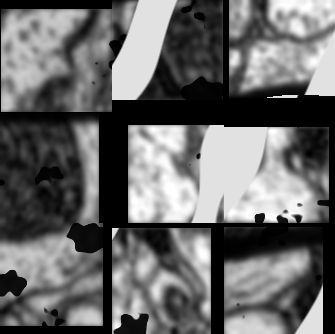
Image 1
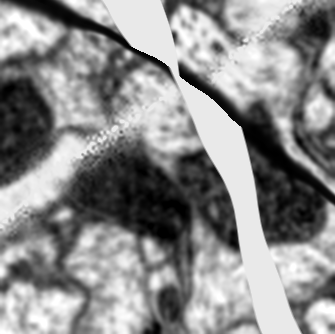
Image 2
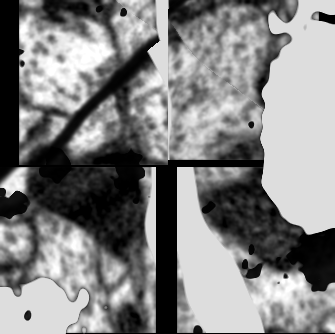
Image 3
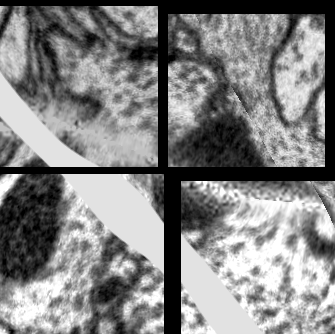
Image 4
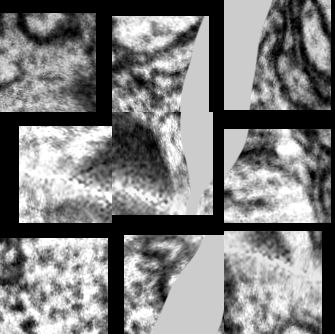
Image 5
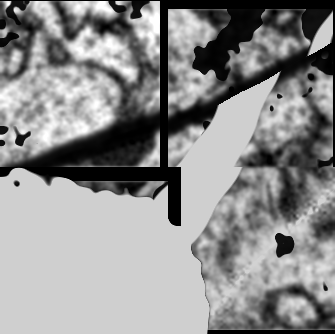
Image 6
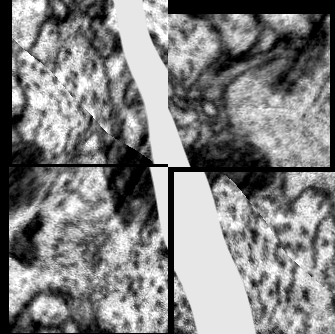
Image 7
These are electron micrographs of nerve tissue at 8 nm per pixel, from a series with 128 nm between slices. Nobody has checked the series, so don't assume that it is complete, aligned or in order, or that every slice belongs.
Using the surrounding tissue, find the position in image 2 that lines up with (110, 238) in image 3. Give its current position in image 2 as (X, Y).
(158, 218)

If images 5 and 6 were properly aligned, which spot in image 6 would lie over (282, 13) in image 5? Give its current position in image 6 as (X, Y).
(259, 52)

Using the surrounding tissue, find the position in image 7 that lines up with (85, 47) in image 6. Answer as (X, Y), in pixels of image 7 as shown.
(265, 40)

